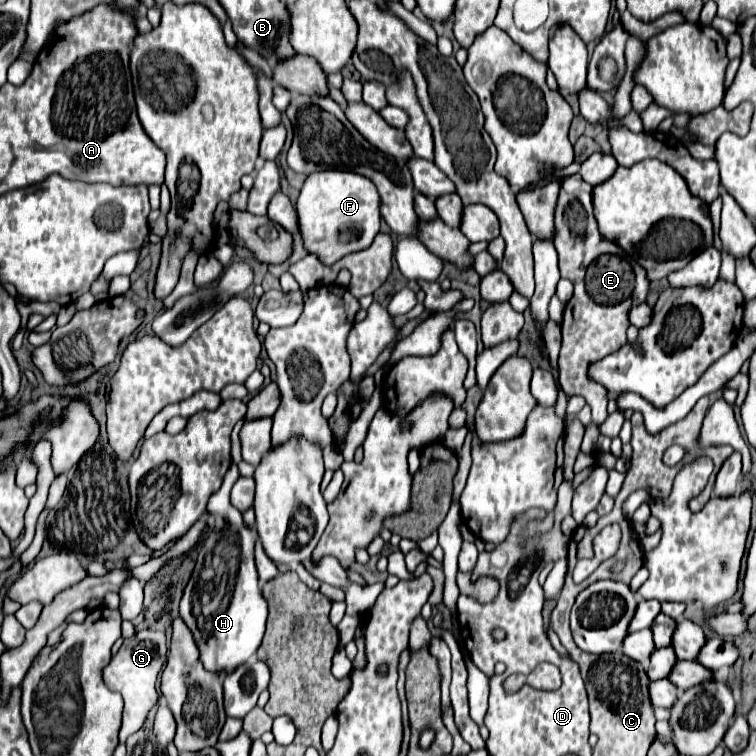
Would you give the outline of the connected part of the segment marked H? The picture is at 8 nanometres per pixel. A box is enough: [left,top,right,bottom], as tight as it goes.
[181,503,267,673]

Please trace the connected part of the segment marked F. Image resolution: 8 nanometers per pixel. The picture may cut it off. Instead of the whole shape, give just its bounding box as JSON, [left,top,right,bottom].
[295,168,381,265]

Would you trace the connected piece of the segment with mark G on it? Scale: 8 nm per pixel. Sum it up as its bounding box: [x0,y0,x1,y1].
[103,629,167,743]

